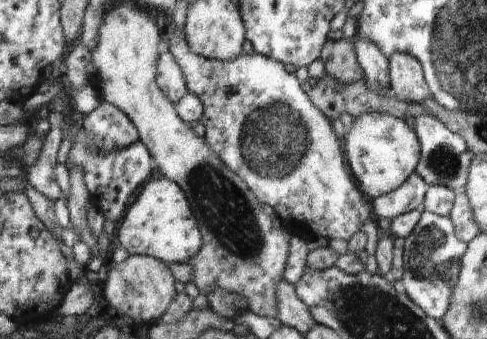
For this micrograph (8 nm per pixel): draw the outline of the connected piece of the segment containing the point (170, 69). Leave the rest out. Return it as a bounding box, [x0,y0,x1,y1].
[156,52,189,104]

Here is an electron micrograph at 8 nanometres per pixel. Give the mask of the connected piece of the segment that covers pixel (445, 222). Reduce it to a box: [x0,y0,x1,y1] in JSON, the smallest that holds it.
[401,209,467,322]

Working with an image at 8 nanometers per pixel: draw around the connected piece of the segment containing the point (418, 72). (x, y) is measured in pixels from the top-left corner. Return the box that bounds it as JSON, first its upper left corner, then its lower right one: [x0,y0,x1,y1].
[389,53,431,103]

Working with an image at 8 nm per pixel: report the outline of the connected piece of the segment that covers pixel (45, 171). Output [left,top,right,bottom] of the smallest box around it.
[25,128,65,201]

